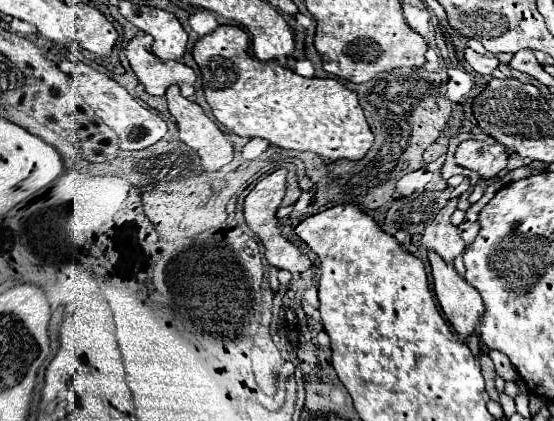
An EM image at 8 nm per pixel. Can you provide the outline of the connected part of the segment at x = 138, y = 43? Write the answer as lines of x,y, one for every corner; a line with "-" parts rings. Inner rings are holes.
143,34
143,36
135,36
125,48
125,56
133,72
137,74
139,82
145,86
145,92
153,96
163,96
171,84
177,84
185,98
193,96
195,72
183,62
159,60
149,48
151,42
153,38
149,34

